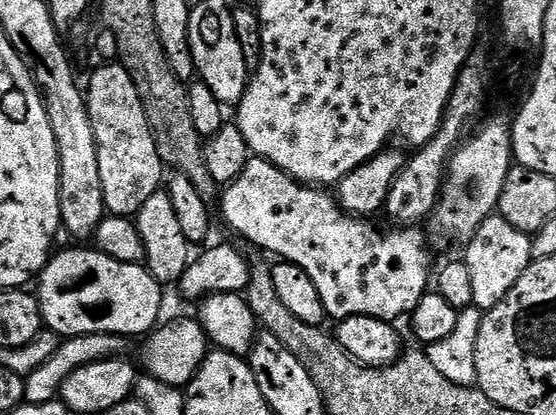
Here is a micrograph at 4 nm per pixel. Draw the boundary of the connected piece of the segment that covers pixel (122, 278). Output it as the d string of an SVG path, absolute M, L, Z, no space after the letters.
M75 247L79 248L56 251L37 277L44 325L61 338L98 332L146 337L160 323L164 285L157 283L143 264L122 264L90 247Z

